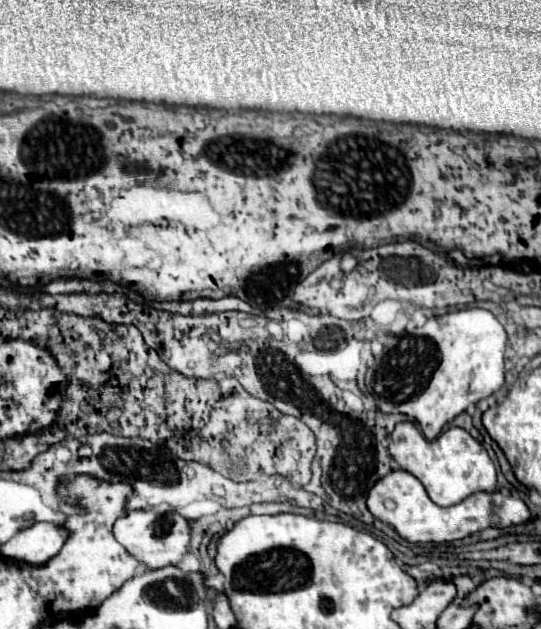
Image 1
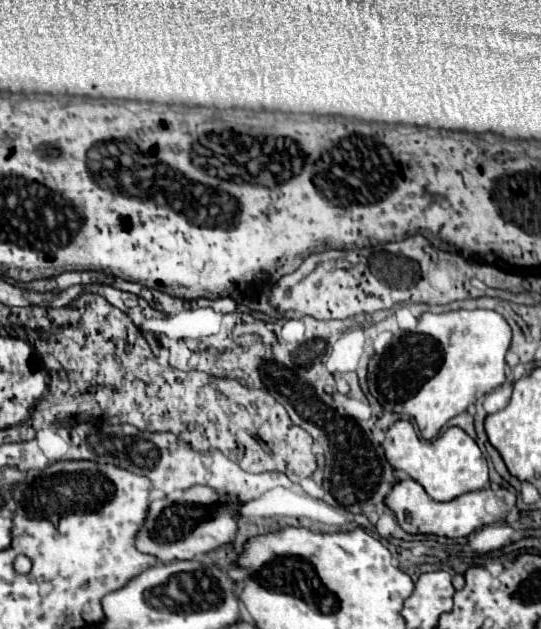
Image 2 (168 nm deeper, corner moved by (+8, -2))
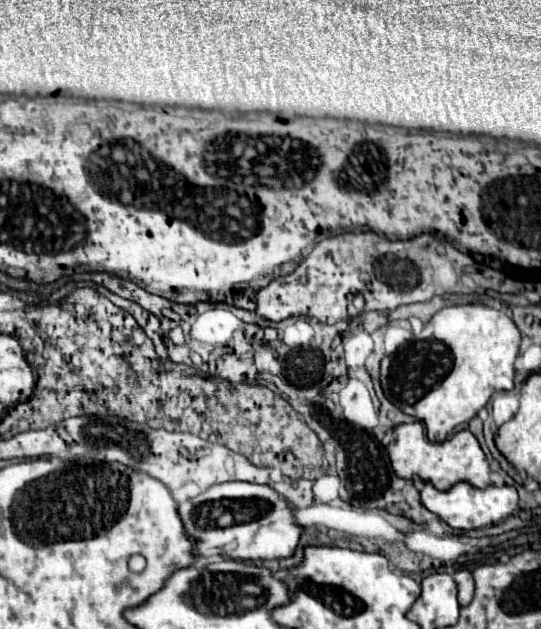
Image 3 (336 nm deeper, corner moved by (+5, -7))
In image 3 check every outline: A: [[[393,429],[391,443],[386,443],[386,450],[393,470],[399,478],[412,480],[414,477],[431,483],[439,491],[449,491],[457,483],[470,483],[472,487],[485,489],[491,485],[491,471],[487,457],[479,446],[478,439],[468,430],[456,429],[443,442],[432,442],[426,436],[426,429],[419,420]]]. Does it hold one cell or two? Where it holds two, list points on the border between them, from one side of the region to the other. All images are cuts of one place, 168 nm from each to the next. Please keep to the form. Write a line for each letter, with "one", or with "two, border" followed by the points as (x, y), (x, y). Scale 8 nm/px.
A: one

